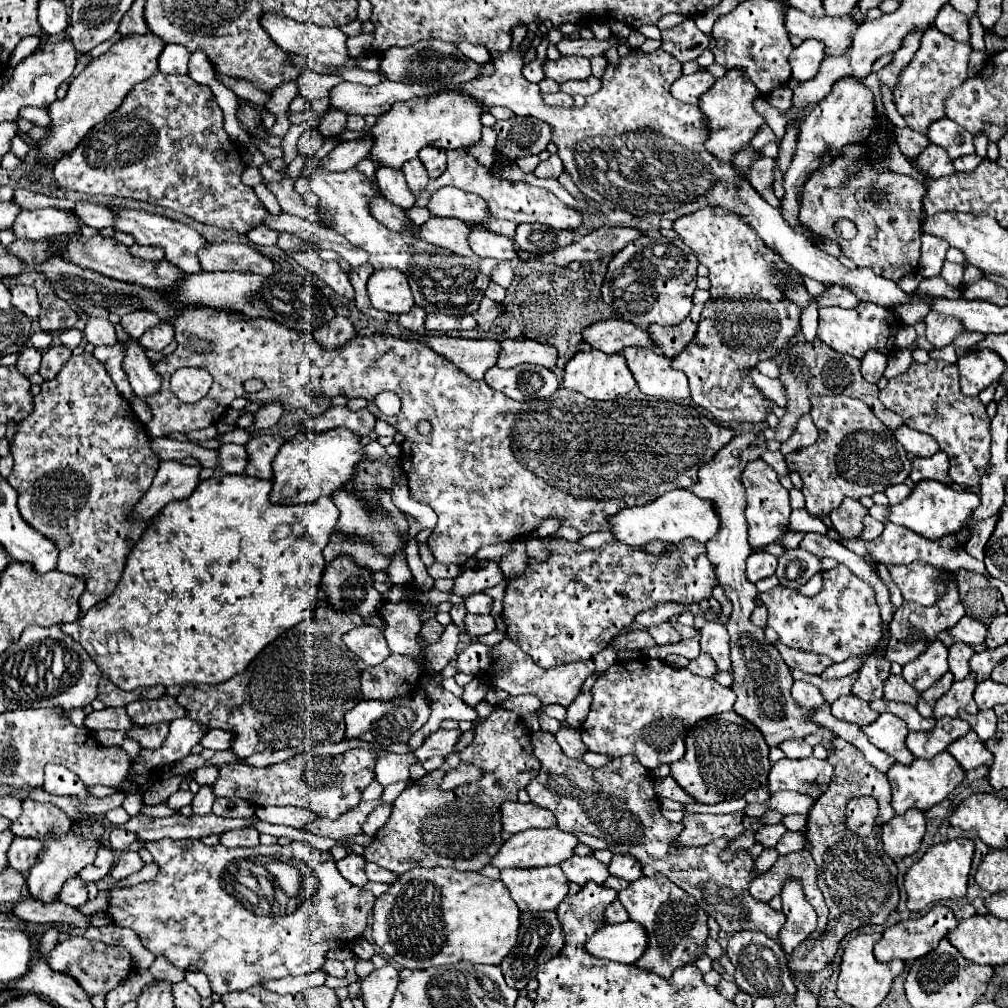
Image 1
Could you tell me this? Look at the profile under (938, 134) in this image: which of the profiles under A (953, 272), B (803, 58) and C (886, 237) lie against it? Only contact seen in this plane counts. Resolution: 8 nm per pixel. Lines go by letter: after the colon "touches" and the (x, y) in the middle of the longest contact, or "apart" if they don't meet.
A: apart
B: apart
C: apart

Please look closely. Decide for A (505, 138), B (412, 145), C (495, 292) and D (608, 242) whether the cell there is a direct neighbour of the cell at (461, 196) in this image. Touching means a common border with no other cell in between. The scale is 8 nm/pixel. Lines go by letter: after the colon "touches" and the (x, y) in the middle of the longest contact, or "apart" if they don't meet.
A: apart
B: apart
C: apart
D: apart

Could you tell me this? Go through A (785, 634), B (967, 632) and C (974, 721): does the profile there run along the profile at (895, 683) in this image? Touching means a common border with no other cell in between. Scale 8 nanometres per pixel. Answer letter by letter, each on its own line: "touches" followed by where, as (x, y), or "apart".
A: apart
B: apart
C: apart

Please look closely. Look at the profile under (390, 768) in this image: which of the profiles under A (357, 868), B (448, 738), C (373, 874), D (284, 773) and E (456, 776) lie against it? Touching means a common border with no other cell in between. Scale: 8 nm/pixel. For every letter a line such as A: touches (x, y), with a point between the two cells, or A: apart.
A: apart
B: touches (413, 757)
C: apart
D: touches (374, 768)
E: apart

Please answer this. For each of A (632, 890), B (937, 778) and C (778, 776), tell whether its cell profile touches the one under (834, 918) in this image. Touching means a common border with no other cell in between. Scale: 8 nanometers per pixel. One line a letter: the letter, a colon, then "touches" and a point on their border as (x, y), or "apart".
A: apart
B: touches (890, 794)
C: touches (830, 780)

